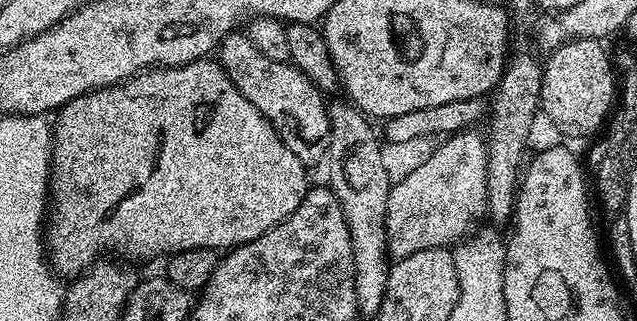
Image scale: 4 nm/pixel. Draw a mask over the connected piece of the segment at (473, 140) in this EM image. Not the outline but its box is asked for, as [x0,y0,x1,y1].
[386,129,487,260]

